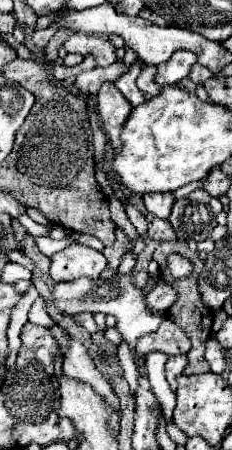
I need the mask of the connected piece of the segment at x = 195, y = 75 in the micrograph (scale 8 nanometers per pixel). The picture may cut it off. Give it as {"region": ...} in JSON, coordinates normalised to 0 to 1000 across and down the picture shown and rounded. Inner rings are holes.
{"region":[[[858,138],[832,147],[832,156],[823,156],[823,164],[815,164],[815,173],[841,182],[841,187],[858,187],[858,182],[884,182],[892,173],[918,173],[918,164],[884,151],[884,147],[866,147]]]}

